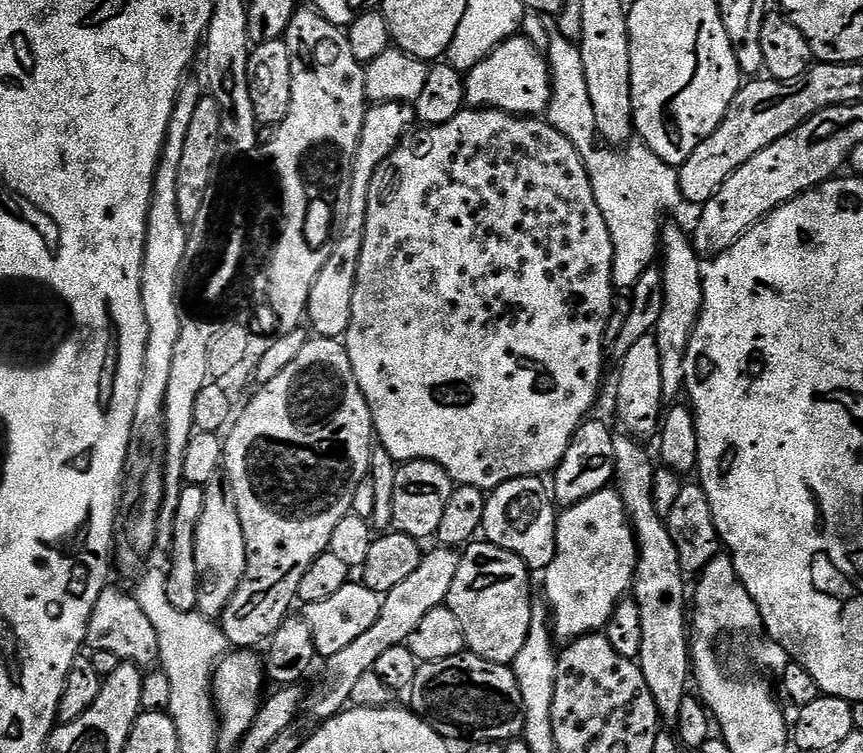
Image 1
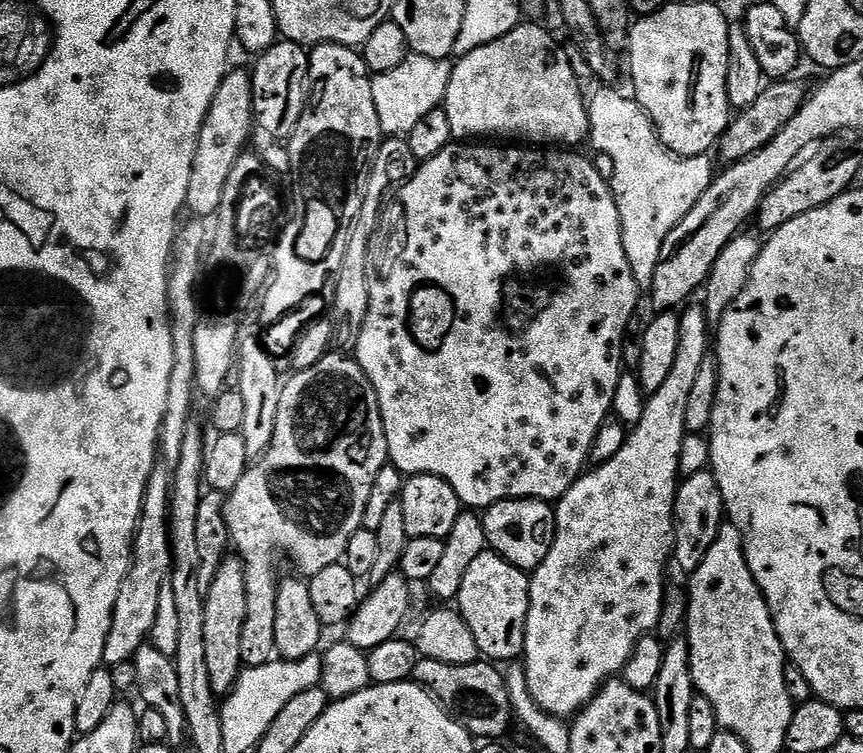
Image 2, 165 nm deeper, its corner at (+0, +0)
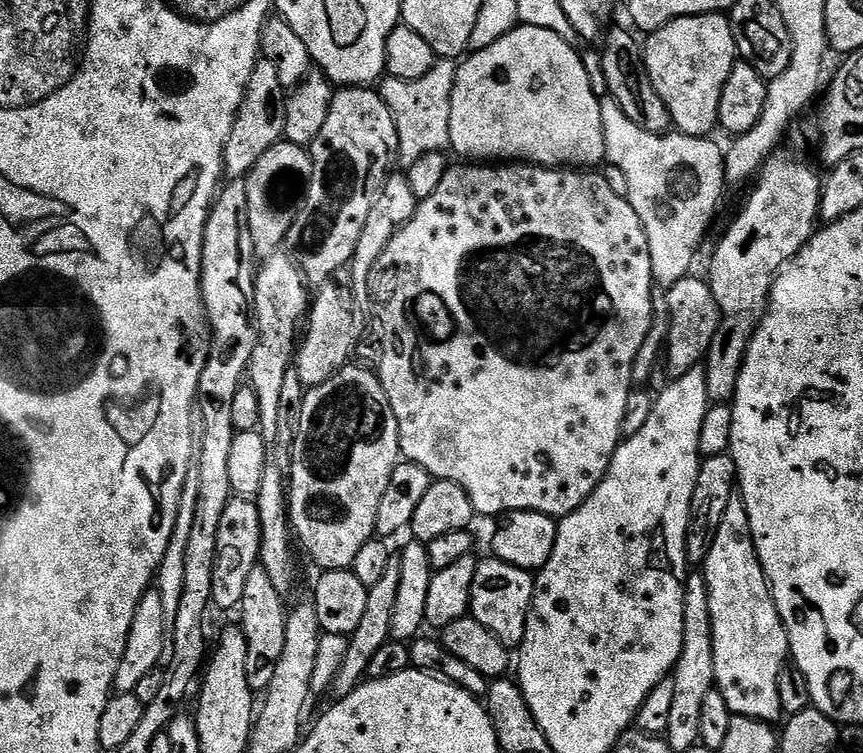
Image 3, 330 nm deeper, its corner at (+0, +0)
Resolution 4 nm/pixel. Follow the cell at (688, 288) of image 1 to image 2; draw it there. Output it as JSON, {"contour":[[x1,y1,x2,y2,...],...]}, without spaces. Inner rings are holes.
{"contour":[[703,307,683,309,680,317,678,355,666,382,647,397,645,413,629,431,628,441,610,458,610,462,585,471,555,505,556,537,550,554,531,573,528,589,530,606,526,618,526,638,522,667,530,694,552,716,575,717,591,702,605,680,623,673,626,662,643,636,655,633,660,626,664,605,664,575,673,559,674,502,681,479,679,455,688,432,686,406,690,390,698,379,702,362,710,356,710,325]]}

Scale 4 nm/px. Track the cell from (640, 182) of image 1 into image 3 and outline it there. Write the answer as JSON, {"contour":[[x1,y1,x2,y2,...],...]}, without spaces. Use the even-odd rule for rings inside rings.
{"contour":[[612,97,601,99,602,126,604,132,605,159,622,170,628,183,628,200,642,222,650,249,650,264,653,283,661,289,672,288,684,276,691,273,692,262,700,240,716,212,718,202,727,187,723,147,712,141,711,137,686,135,684,133,656,133,635,126,630,118,623,114]]}

